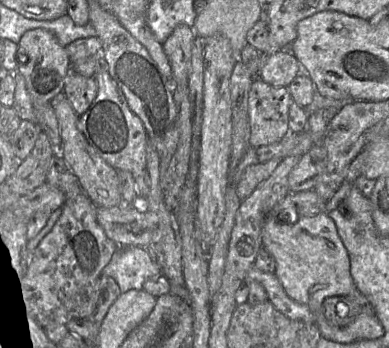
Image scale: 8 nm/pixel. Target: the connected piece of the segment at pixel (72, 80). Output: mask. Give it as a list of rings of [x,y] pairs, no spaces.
[[[76,72],[68,74],[63,94],[70,102],[75,113],[80,116],[90,107],[98,94],[94,77],[85,77]]]

